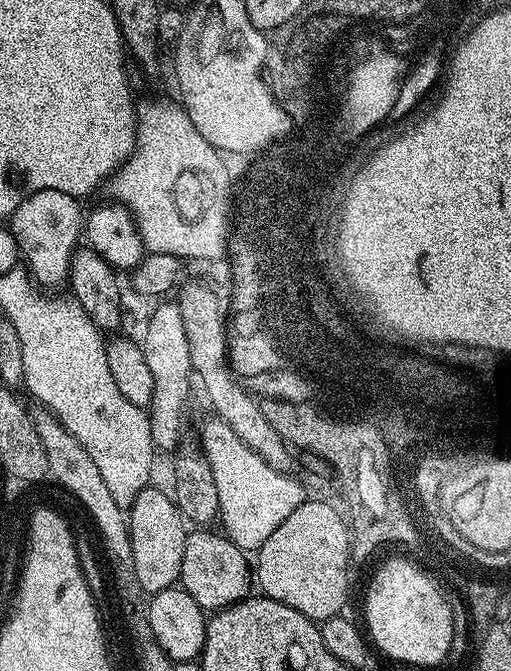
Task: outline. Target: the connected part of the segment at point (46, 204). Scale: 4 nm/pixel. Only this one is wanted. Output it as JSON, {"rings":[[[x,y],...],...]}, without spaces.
{"rings":[[[60,190],[31,191],[28,196],[23,197],[18,207],[12,212],[8,219],[8,227],[14,234],[16,243],[19,246],[21,257],[25,262],[27,271],[33,281],[44,290],[56,290],[60,284],[65,285],[69,274],[69,266],[72,255],[79,245],[78,238],[84,230],[84,210],[81,210],[79,199]]]}

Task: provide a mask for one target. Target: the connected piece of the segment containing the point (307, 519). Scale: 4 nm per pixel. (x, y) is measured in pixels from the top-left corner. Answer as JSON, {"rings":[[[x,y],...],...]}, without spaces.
{"rings":[[[306,502],[282,522],[283,527],[259,548],[254,556],[254,580],[259,591],[274,602],[282,602],[306,618],[323,622],[345,611],[344,595],[344,531],[330,511],[330,504]]]}

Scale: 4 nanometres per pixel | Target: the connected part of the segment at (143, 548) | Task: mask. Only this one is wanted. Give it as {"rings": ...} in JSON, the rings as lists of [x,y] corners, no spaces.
{"rings":[[[155,486],[143,488],[126,516],[133,556],[130,572],[136,575],[136,588],[145,594],[161,592],[179,581],[182,550],[186,550],[186,521],[176,509],[175,499],[165,489],[164,492]]]}

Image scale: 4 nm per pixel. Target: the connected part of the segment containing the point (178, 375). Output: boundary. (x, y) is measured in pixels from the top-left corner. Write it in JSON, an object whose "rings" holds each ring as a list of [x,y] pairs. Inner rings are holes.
{"rings":[[[166,306],[158,316],[149,315],[148,336],[150,346],[144,348],[146,363],[153,374],[153,398],[150,405],[150,434],[157,449],[177,447],[176,439],[180,436],[180,427],[184,424],[184,395],[190,392],[191,370],[187,365],[186,344],[182,338],[180,322],[176,322],[176,310]],[[166,340],[166,352],[163,352]]]}

